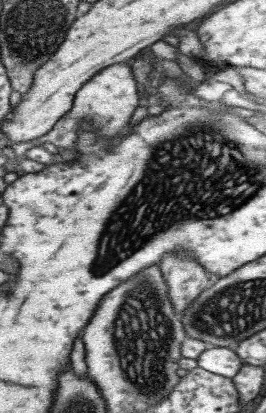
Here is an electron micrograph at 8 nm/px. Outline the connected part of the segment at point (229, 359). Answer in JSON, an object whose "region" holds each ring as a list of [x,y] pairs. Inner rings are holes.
{"region":[[[209,347],[197,355],[196,366],[231,379],[241,368],[242,360],[230,348]]]}

